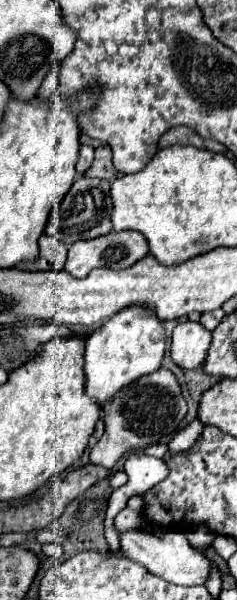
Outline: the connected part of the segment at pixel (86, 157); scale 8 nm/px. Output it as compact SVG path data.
M82 146L80 148L80 158L76 162L76 172L82 176L90 166L92 166L92 160L94 160L94 148L92 146Z

